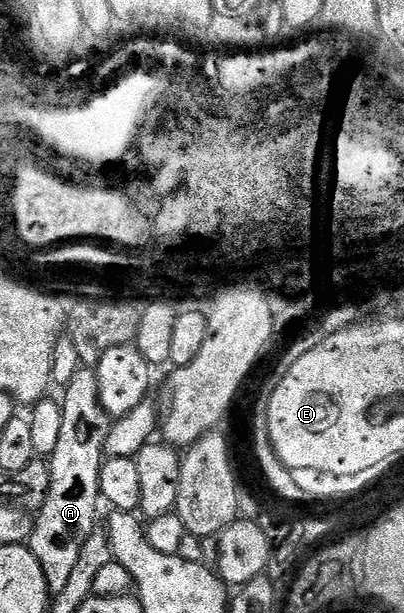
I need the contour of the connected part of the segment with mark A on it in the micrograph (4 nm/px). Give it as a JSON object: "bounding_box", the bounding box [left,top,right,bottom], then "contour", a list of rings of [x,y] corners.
{"bounding_box":[29,369,112,596],"contour":[[[79,369],[69,381],[65,390],[61,406],[63,416],[61,417],[61,435],[58,438],[56,451],[49,456],[51,464],[51,488],[45,497],[45,505],[34,516],[31,528],[29,546],[41,569],[45,573],[47,590],[52,596],[61,593],[69,582],[69,577],[81,554],[81,545],[85,545],[87,538],[97,529],[95,514],[101,508],[101,496],[99,494],[99,474],[103,468],[105,452],[103,446],[107,440],[107,434],[111,432],[112,416],[107,414],[99,400],[99,386],[94,370]]]}

